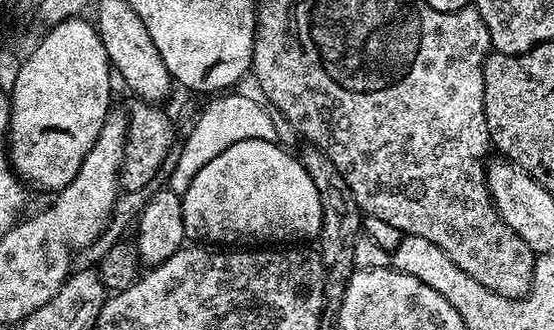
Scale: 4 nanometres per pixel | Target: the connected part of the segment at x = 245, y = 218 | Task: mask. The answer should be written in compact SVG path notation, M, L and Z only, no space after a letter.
M240 140L240 144L224 148L216 160L204 164L180 195L187 239L202 244L226 244L222 242L234 237L243 238L246 244L302 244L305 238L317 239L322 232L320 192L301 161L280 147L278 142L268 140Z

